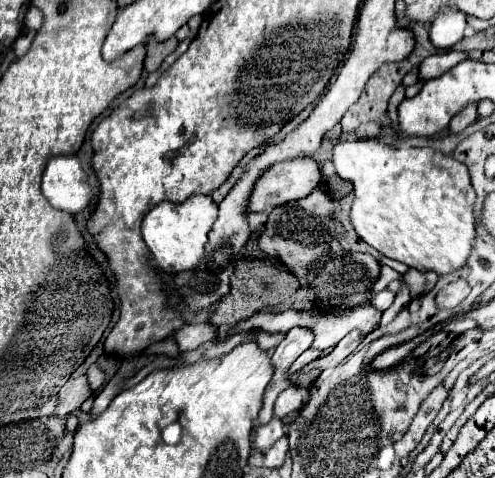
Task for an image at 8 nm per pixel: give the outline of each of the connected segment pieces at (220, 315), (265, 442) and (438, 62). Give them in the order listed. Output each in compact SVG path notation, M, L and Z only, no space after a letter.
M241 259L235 263L235 273L231 275L231 291L221 299L219 307L211 313L211 323L219 329L221 337L229 327L233 327L237 321L243 321L263 307L279 305L285 299L289 299L299 289L299 281L287 271L279 271L273 265L267 265L259 259Z
M273 417L267 425L257 427L253 435L255 435L255 437L253 437L253 445L255 445L261 453L265 453L279 437L285 435L285 431L283 431L283 421L277 419L277 417Z
M445 51L445 53L437 53L437 55L431 55L431 57L427 57L423 63L421 63L421 67L419 67L419 77L421 79L433 79L433 77L437 77L437 75L441 75L441 73L445 73L447 69L451 69L453 65L457 65L457 63L461 63L461 61L465 61L465 59L469 59L469 53L467 51Z

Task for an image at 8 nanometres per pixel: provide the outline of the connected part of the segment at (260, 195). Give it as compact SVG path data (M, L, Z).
M299 157L299 159L287 159L287 161L279 161L277 165L271 165L269 169L265 169L259 177L259 181L255 181L253 191L249 195L249 213L255 211L269 211L281 203L289 203L289 201L297 201L303 199L307 193L311 193L321 179L321 171L315 159L309 157Z

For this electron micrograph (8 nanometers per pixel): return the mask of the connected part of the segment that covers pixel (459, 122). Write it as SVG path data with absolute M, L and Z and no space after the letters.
M469 103L469 105L465 105L465 107L451 119L449 129L451 129L451 133L459 133L459 131L463 131L469 123L473 123L475 119L477 119L477 103L475 103L475 105Z

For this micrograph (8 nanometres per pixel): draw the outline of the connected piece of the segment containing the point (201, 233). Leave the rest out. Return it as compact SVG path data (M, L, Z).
M193 195L185 203L163 201L157 207L153 207L143 219L141 233L155 267L165 273L179 273L193 269L203 257L207 233L215 217L217 217L217 205L209 195Z

